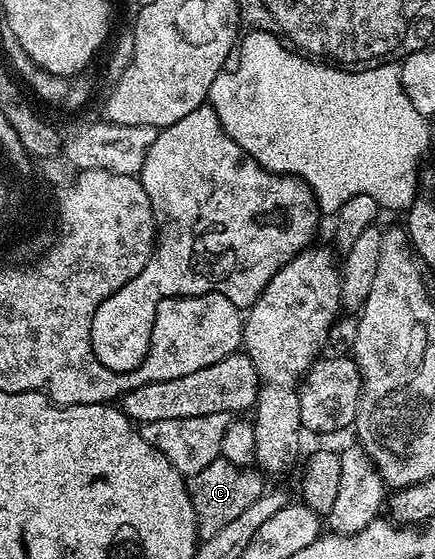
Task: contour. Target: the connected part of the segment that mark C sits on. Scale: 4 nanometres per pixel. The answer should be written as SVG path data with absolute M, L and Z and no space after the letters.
M215 459L206 469L187 476L188 492L194 505L196 534L201 540L213 537L220 529L235 521L266 490L265 476L255 466L239 467L225 459Z

